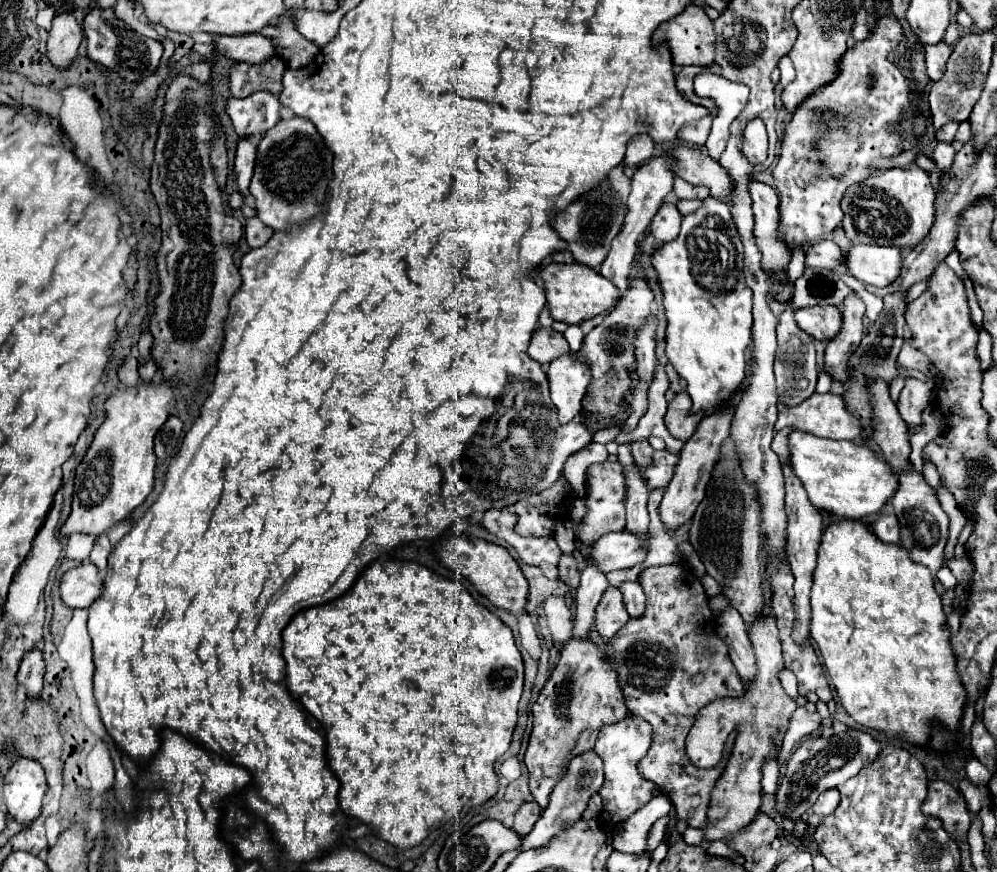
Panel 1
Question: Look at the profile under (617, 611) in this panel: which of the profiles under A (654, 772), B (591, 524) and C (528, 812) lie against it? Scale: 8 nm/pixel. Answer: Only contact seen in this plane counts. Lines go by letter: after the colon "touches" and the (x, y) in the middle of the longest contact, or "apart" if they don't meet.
A: touches (618, 630)
B: apart
C: apart

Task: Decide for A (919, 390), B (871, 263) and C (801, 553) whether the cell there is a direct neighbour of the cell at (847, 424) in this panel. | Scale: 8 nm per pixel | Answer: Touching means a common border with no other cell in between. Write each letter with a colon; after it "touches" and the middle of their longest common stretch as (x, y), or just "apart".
A: apart
B: apart
C: touches (785, 426)

